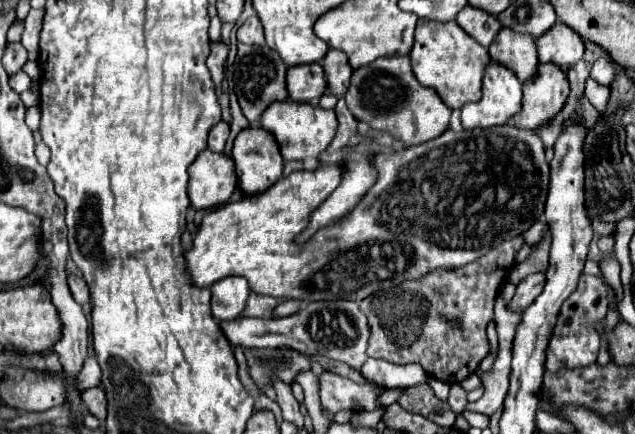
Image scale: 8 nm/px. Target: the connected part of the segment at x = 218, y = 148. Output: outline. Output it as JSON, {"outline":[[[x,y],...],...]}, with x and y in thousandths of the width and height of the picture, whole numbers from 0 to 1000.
{"outline":[[[343,281],[331,309],[328,309],[328,341],[334,350],[350,350],[353,336],[356,336],[356,323],[359,323],[359,309],[362,309],[362,295],[356,281]]]}

